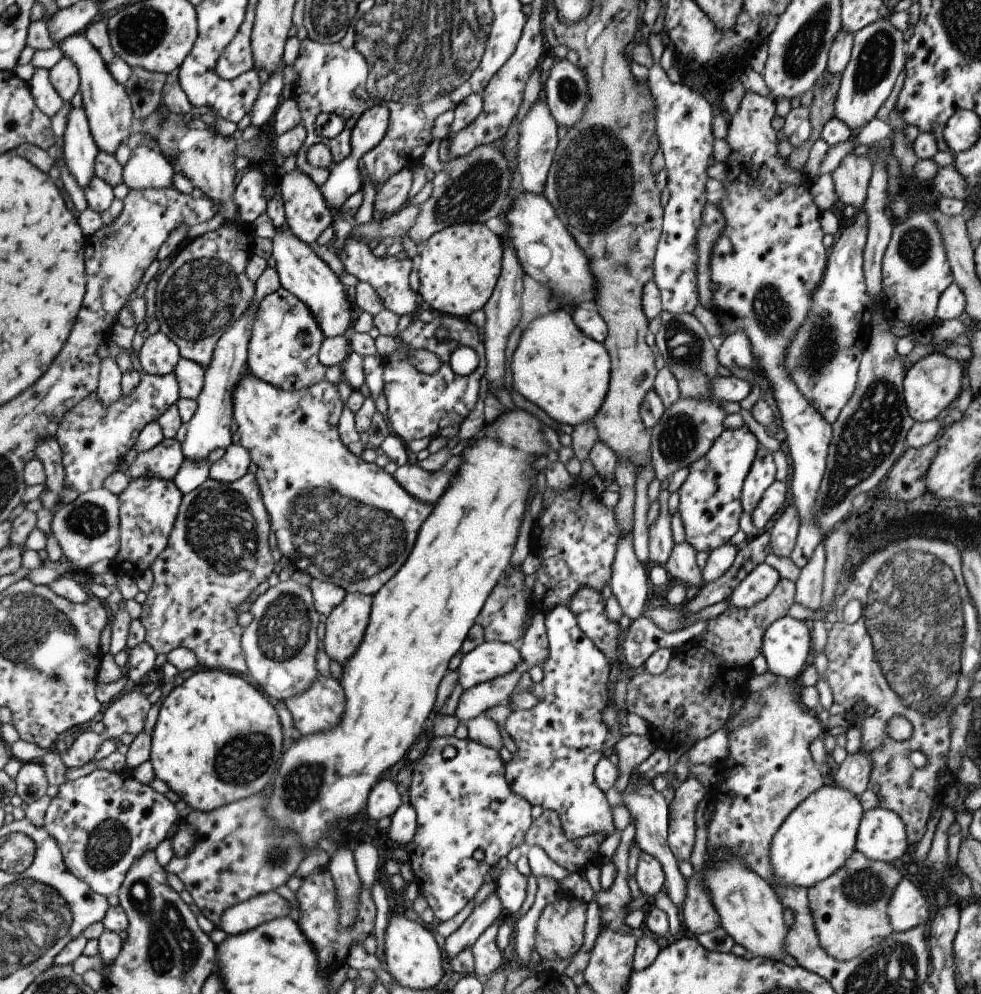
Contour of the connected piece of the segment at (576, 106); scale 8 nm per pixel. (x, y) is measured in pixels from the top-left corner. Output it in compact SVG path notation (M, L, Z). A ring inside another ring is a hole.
M554 59L546 65L550 74L542 92L557 124L571 127L580 120L589 101L585 74L567 59Z

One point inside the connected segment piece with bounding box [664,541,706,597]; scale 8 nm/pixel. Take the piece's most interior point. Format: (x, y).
(681, 564)

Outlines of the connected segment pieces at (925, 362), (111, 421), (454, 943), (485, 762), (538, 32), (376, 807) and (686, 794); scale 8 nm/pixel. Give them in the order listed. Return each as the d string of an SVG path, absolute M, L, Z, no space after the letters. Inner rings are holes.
M940 349L910 364L903 380L903 395L908 414L915 421L933 421L942 410L955 405L964 380L964 370L957 360L946 356Z
M146 372L140 375L140 382L134 392L126 396L121 394L110 406L102 406L94 392L64 415L55 439L62 447L65 488L79 493L101 489L104 480L119 470L126 452L134 448L142 428L149 422L157 421L181 397L178 379L173 372L166 376Z
M497 892L491 893L481 904L476 905L464 923L444 940L444 955L454 958L478 937L500 916L503 906Z
M454 735L433 737L427 750L413 764L413 777L409 790L409 803L417 812L417 829L414 838L404 846L409 855L408 864L415 882L435 914L434 926L456 916L474 898L493 865L516 846L524 847L525 836L532 824L532 805L516 794L505 777L505 763L496 749L484 746L468 737L458 739ZM446 746L457 750L455 758L446 759L442 751ZM482 850L484 858L476 860L474 852Z
M536 12L530 13L514 54L510 56L508 62L492 77L492 80L486 85L484 92L481 94L483 98L482 112L466 128L463 128L456 134L450 134L449 139L452 141L450 152L452 156L461 157L468 155L471 150L480 145L498 144L505 137L512 119L516 116L522 104L525 80L528 80L531 70L540 64L544 54L546 42L543 37L542 19L536 16Z
M380 780L368 795L366 812L368 812L369 818L380 820L384 816L392 816L402 803L396 781Z
M696 776L680 782L669 805L667 839L670 850L677 859L689 860L694 846L696 823L694 814L698 803L707 794L706 786Z

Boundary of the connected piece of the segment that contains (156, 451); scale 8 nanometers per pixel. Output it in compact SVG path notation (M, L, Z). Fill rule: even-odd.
M175 438L162 439L145 453L138 453L127 474L130 480L154 477L172 481L184 459L181 442Z

